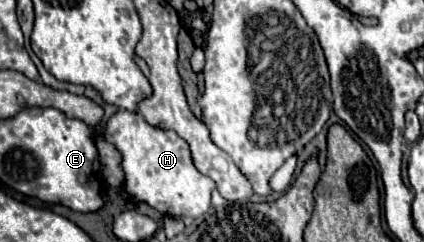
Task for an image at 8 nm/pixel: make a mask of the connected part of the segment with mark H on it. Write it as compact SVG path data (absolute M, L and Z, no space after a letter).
M119 109L107 121L105 137L123 155L125 191L131 197L171 217L199 217L209 209L215 183L195 169L187 143L173 129L153 127L137 111Z

